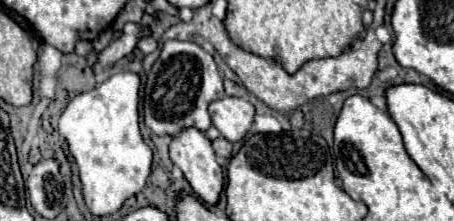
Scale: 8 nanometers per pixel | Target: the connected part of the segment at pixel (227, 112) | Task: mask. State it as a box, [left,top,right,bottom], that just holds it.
[209,96,255,142]

